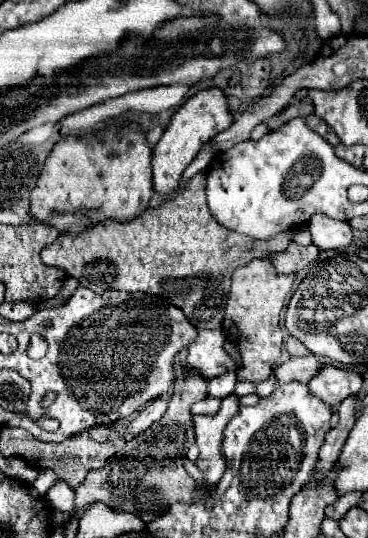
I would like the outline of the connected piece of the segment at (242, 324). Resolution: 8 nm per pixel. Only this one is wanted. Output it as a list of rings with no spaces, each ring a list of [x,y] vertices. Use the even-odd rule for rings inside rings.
[[[254,259],[246,267],[238,267],[232,273],[230,297],[224,311],[222,331],[228,341],[232,341],[240,355],[240,369],[236,371],[240,381],[260,383],[272,375],[272,369],[280,357],[282,347],[282,331],[280,331],[280,311],[284,307],[284,299],[290,293],[294,283],[294,275],[276,273],[276,269],[266,259]]]

